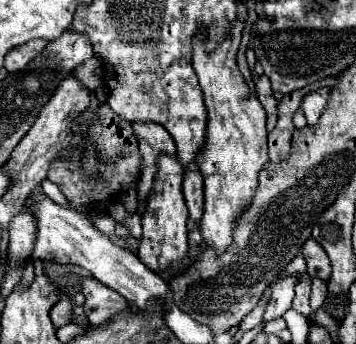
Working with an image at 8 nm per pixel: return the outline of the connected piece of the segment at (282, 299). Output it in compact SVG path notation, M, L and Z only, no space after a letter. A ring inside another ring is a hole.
M283 277L283 279L277 279L273 285L271 285L271 299L267 303L267 309L265 309L265 315L263 319L265 321L273 321L273 319L279 319L287 309L291 309L291 301L293 301L293 289L295 289L295 277Z

